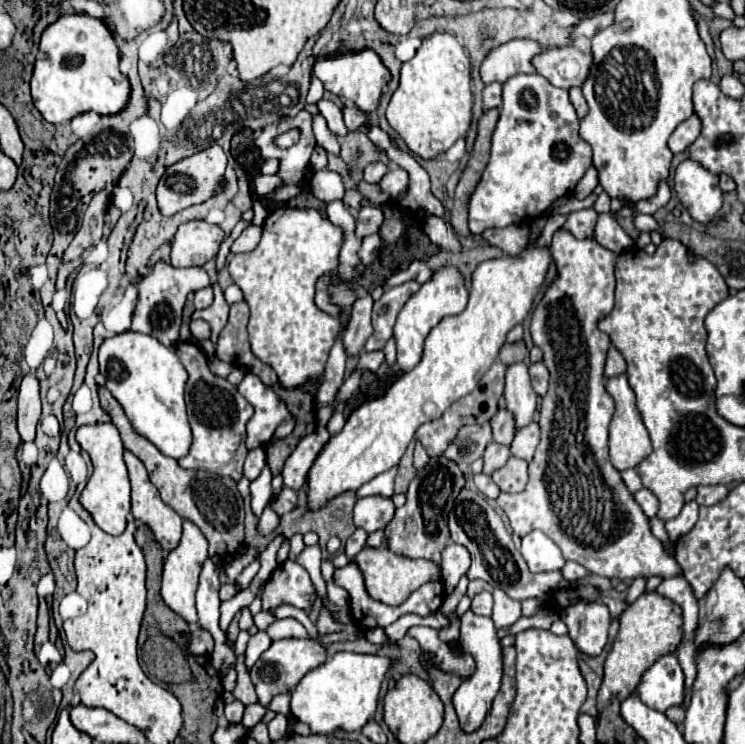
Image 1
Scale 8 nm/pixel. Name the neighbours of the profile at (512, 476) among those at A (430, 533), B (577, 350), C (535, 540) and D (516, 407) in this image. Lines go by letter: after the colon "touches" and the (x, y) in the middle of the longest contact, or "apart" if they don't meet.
A: apart
B: touches (525, 484)
C: apart
D: apart

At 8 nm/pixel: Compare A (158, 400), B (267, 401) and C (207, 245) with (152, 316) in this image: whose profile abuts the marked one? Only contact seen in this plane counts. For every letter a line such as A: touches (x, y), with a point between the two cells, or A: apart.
A: touches (153, 337)
B: apart
C: touches (185, 266)

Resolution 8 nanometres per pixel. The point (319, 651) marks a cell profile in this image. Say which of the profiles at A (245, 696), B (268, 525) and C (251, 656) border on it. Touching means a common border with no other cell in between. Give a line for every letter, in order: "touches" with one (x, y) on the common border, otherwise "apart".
A: touches (253, 686)
B: apart
C: touches (260, 655)

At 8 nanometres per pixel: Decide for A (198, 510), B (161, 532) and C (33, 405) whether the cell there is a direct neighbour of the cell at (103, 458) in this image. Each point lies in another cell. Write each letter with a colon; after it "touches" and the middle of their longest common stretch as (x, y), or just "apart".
A: touches (119, 434)
B: touches (128, 480)
C: apart

